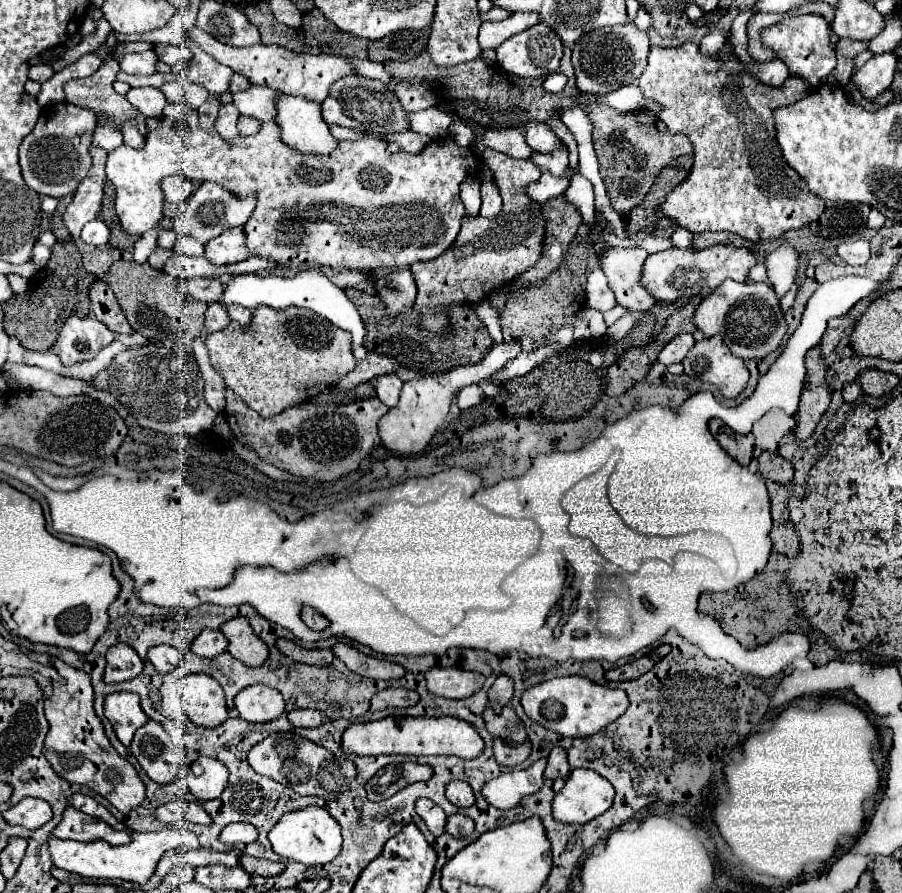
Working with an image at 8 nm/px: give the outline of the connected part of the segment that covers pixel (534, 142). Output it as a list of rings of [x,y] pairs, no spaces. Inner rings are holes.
[[[527,122],[525,124],[525,140],[537,152],[549,152],[559,146],[557,134],[543,122]]]

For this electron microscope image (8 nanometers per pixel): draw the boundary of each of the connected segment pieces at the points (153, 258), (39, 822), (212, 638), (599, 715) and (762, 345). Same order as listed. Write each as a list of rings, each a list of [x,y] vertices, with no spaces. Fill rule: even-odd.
[[[161,248],[161,250],[157,250],[157,252],[154,250],[148,261],[154,269],[163,268],[163,264],[169,260],[167,256],[171,256],[171,254],[173,254],[171,250],[163,250],[163,248]]]
[[[23,798],[19,804],[15,804],[3,812],[3,818],[9,824],[19,824],[29,830],[41,828],[43,824],[47,824],[51,820],[51,816],[53,816],[51,806],[41,798]]]
[[[203,630],[193,642],[191,650],[201,658],[215,658],[223,654],[227,648],[227,638],[221,634],[221,630]]]
[[[565,676],[565,678],[545,680],[525,690],[521,696],[521,704],[525,714],[533,722],[545,726],[547,730],[553,730],[567,738],[583,738],[583,736],[599,732],[607,724],[615,722],[621,714],[625,714],[629,706],[629,698],[623,690],[613,690],[613,688],[595,684],[589,678]]]
[[[723,282],[715,288],[713,294],[709,294],[695,310],[695,324],[705,334],[705,338],[711,338],[719,334],[723,342],[729,346],[733,356],[739,356],[743,360],[751,358],[765,358],[773,350],[779,348],[783,334],[787,332],[787,324],[783,318],[783,312],[779,308],[779,300],[771,286],[757,284],[757,282]]]

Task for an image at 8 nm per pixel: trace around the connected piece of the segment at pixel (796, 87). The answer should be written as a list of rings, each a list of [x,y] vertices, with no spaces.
[[[727,40],[725,46],[723,46],[723,50],[719,50],[719,54],[715,54],[715,56],[711,56],[711,58],[705,58],[703,54],[699,54],[699,46],[693,44],[693,42],[687,42],[687,44],[679,46],[679,48],[651,48],[651,52],[649,52],[649,64],[647,64],[647,68],[643,70],[643,74],[639,76],[637,86],[641,88],[641,92],[643,92],[645,98],[651,98],[651,100],[655,100],[657,104],[661,104],[661,108],[663,108],[663,110],[661,110],[661,120],[667,124],[667,128],[669,128],[671,132],[677,132],[677,134],[687,134],[689,140],[693,142],[693,156],[695,156],[693,170],[691,170],[689,178],[687,178],[683,184],[679,184],[679,186],[667,196],[665,204],[661,206],[661,212],[663,212],[665,216],[669,216],[671,220],[675,220],[679,226],[683,226],[683,228],[687,228],[687,230],[691,230],[691,232],[707,232],[707,230],[709,230],[709,232],[719,232],[719,230],[725,230],[725,232],[739,234],[739,236],[745,238],[745,240],[761,242],[761,240],[777,238],[777,236],[781,236],[781,234],[787,232],[787,230],[797,230],[797,228],[801,228],[801,226],[805,226],[805,224],[809,224],[809,222],[813,222],[813,220],[817,220],[817,218],[821,216],[821,212],[825,210],[825,202],[823,202],[817,194],[811,194],[811,190],[807,188],[807,182],[803,182],[803,178],[799,178],[799,174],[785,162],[785,158],[783,158],[783,154],[781,154],[781,150],[779,150],[777,138],[775,138],[775,120],[773,120],[773,110],[783,108],[783,106],[789,106],[789,104],[801,100],[801,98],[805,98],[805,96],[809,94],[809,86],[807,86],[807,84],[803,84],[801,80],[787,80],[787,82],[781,86],[781,90],[779,90],[779,88],[771,88],[771,86],[759,82],[757,78],[753,78],[753,76],[747,72],[747,68],[739,62],[739,58],[735,58],[733,46],[731,46],[731,42]]]

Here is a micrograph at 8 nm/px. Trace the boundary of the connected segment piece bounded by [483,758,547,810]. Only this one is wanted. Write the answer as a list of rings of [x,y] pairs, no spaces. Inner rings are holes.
[[[541,758],[525,770],[501,774],[499,778],[493,778],[483,786],[483,796],[491,806],[511,810],[521,802],[523,796],[529,796],[541,790],[545,766],[547,766],[547,760]]]

